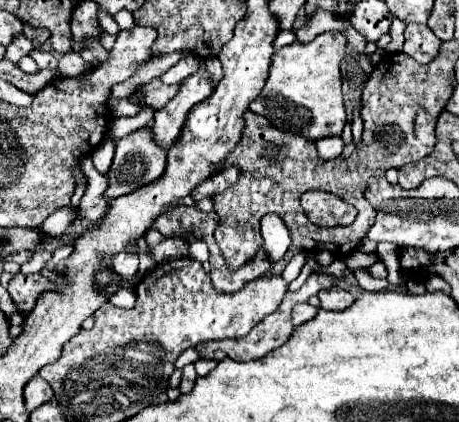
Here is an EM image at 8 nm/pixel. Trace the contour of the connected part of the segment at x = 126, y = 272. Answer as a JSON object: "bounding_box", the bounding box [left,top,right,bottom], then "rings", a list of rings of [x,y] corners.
{"bounding_box":[113,253,141,285],"rings":[[[117,253],[113,257],[113,269],[117,269],[117,273],[129,281],[133,281],[135,285],[141,281],[139,277],[139,257],[137,253]]]}

